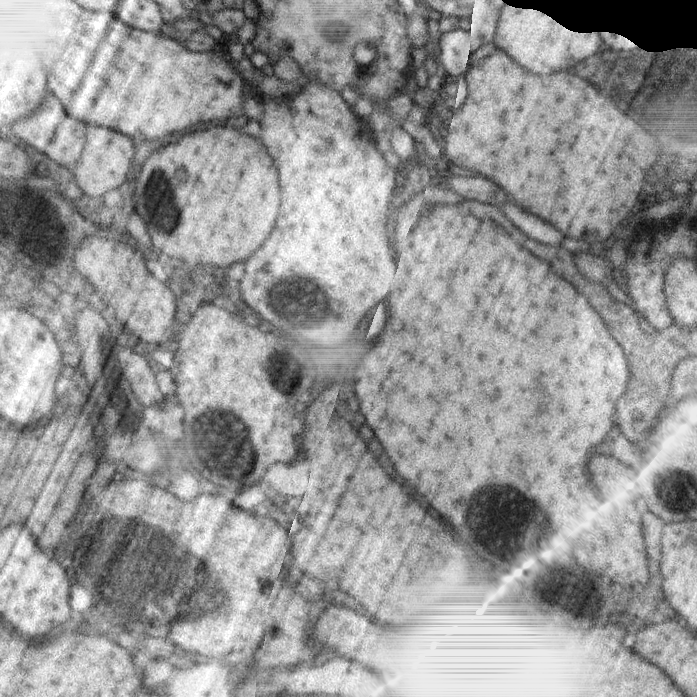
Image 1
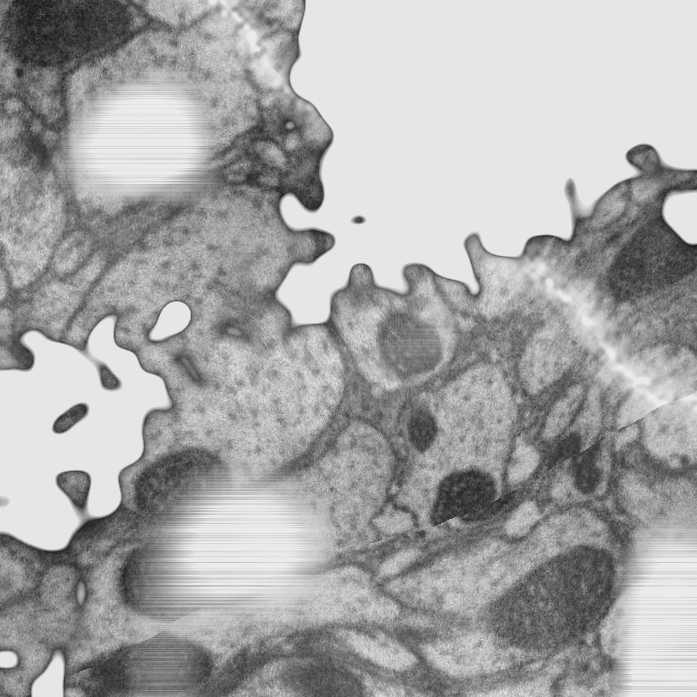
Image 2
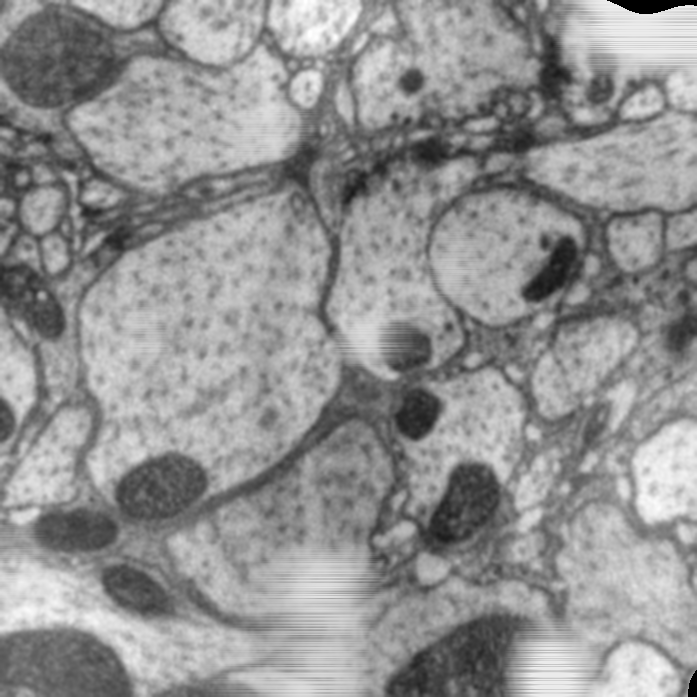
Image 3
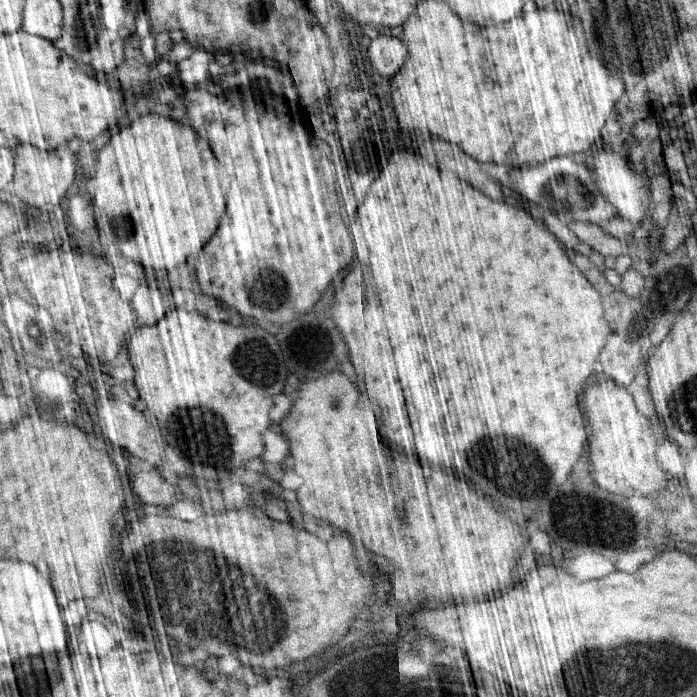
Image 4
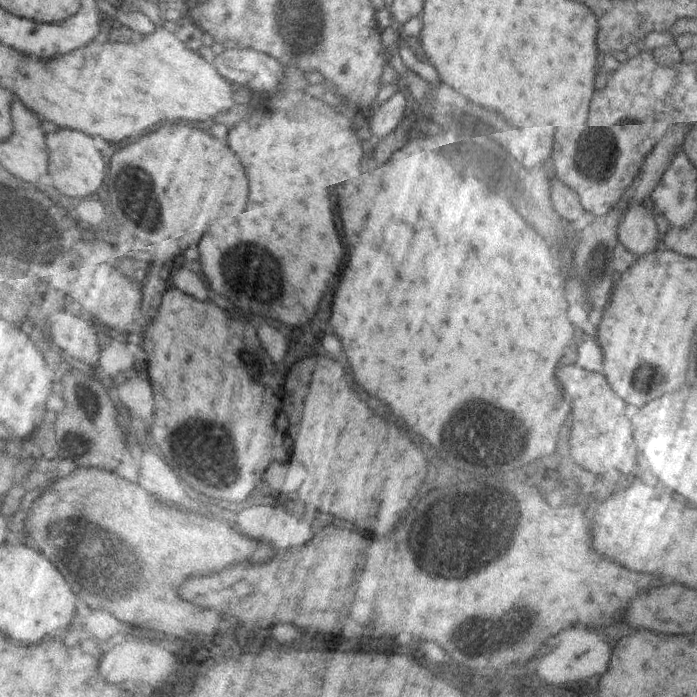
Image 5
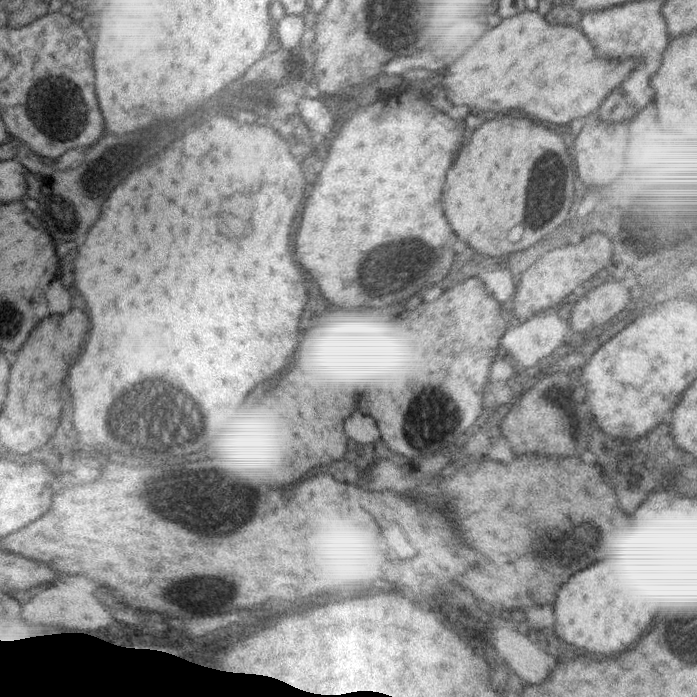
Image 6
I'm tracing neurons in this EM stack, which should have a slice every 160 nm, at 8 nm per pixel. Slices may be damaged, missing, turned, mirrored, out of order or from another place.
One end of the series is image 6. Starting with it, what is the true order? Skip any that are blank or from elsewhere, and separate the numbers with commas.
6, 5, 2, 1, 3, 4

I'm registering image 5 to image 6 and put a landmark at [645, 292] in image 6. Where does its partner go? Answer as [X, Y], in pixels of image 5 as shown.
[10, 309]

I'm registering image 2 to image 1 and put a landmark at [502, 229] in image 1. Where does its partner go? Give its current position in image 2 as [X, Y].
[196, 192]

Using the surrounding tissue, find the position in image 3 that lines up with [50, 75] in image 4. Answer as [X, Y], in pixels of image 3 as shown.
[640, 144]

